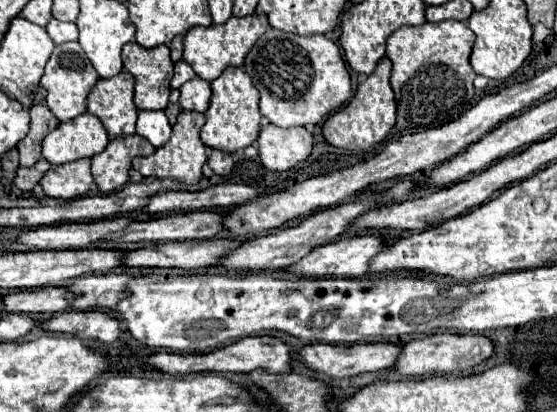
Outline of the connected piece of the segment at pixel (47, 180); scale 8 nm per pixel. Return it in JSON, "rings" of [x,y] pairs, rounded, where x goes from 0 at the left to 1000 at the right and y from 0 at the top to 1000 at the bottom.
{"rings":[[[162,383],[133,388],[111,403],[93,403],[72,451],[83,476],[90,481],[111,481],[129,485],[140,476],[151,476],[162,461],[162,447],[169,442],[162,417]]]}

